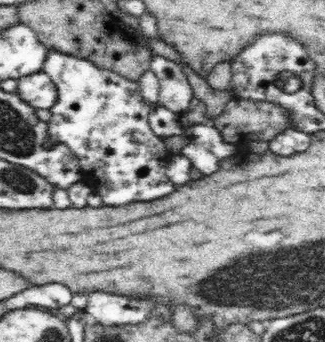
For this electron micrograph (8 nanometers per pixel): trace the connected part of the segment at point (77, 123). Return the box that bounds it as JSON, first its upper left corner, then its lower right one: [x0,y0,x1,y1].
[43,50,175,207]

